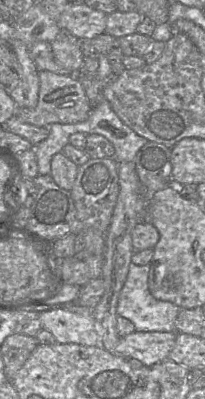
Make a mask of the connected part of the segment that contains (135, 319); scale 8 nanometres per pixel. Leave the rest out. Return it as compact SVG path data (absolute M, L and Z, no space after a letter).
M130 264L116 313L130 320L138 332L175 332L175 321L182 308L151 295L149 270L150 265Z

